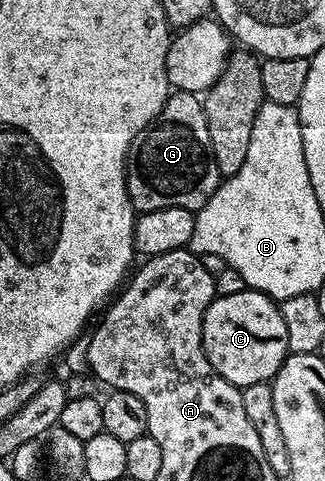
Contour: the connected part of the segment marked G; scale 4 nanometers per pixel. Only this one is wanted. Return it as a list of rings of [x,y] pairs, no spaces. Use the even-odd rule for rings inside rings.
[[[170,92],[167,103],[153,124],[137,133],[131,143],[129,157],[125,161],[125,180],[129,182],[129,198],[138,214],[159,211],[167,207],[183,207],[199,210],[211,199],[211,195],[223,178],[215,155],[211,151],[211,139],[207,135],[207,119],[202,98],[195,93]]]

